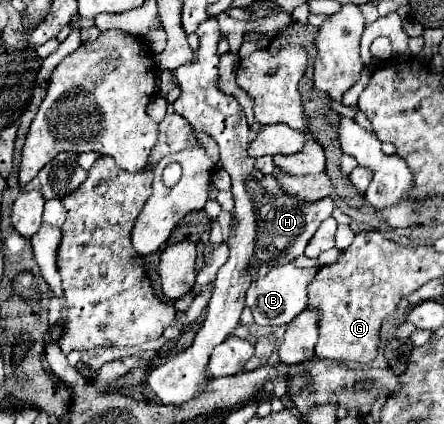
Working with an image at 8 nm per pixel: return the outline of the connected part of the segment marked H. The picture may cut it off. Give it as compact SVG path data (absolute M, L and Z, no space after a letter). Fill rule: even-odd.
M214 18L202 22L196 30L200 36L200 48L196 50L196 62L186 64L174 72L182 94L174 102L174 110L184 116L192 128L210 134L220 146L220 166L232 176L232 194L234 194L234 226L230 238L226 240L230 248L228 262L218 270L214 280L214 292L208 304L208 314L198 330L194 344L180 352L178 356L168 358L162 366L154 368L148 376L148 386L166 406L182 406L204 392L204 386L210 382L206 366L212 354L212 348L222 344L232 330L240 324L240 314L244 310L244 296L254 278L264 276L276 264L288 264L292 258L304 254L308 240L314 236L318 226L332 216L336 202L332 198L322 198L320 202L296 202L292 194L284 194L280 184L272 174L260 174L254 168L254 158L246 154L248 148L248 124L242 106L230 94L224 94L218 86L218 40L220 26Z

